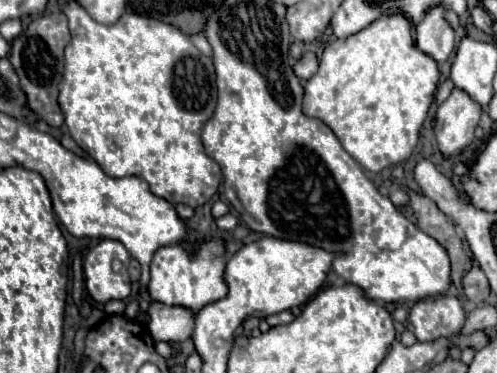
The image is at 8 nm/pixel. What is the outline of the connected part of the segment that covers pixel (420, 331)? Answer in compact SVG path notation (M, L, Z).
M432 296L418 300L410 310L410 322L420 342L430 342L440 336L460 332L466 320L464 308L456 296Z

